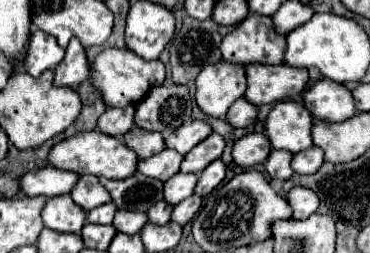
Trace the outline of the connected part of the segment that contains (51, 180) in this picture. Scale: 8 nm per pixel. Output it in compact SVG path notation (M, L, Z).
M47 165L43 169L35 169L29 171L27 175L21 177L21 191L25 195L47 195L47 197L57 197L57 195L65 195L71 191L71 187L75 187L75 183L79 181L79 175Z

